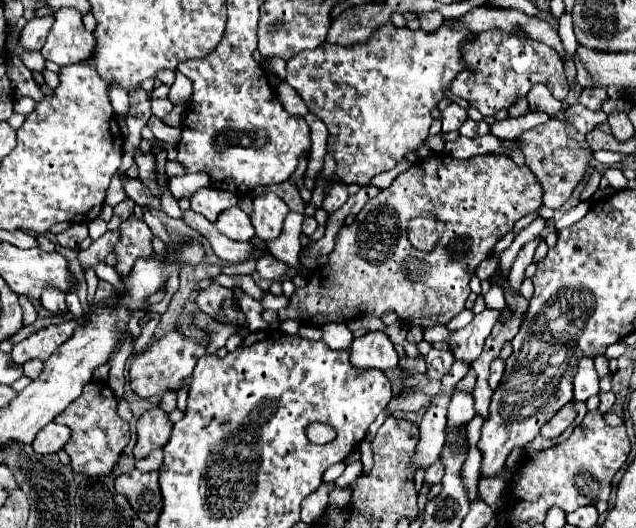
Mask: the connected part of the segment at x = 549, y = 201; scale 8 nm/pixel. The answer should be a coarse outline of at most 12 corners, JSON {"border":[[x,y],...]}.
{"border":[[551,117],[519,139],[543,187],[559,209],[583,179],[591,157]]}

